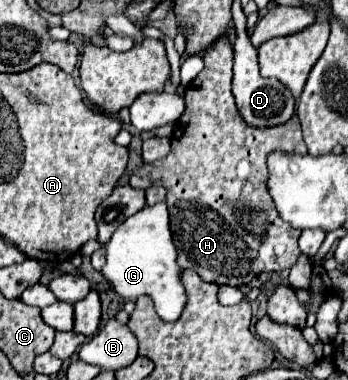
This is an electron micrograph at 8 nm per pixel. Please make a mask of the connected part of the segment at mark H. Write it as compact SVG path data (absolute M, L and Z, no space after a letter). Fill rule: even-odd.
M223 36L211 50L203 56L205 68L185 90L185 112L175 126L171 138L171 152L153 164L143 164L137 168L129 184L133 188L145 190L151 184L161 184L167 190L167 206L171 214L171 232L175 246L179 250L179 264L183 268L195 270L203 280L215 282L219 286L247 286L261 272L281 272L289 270L299 258L299 230L283 222L275 210L273 198L267 190L267 156L279 148L287 154L307 154L299 118L293 116L283 126L273 128L251 128L243 122L237 112L233 92L231 92L231 68L233 68L233 46Z

